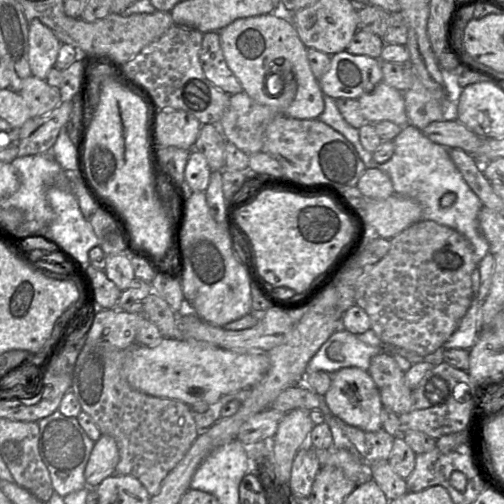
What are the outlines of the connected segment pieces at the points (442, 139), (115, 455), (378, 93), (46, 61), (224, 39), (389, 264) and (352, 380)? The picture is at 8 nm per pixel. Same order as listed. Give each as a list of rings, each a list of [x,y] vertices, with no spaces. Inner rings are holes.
[[[458,120],[434,121],[421,131],[432,142],[448,149],[460,148],[475,157],[484,139]]]
[[[101,434],[94,443],[84,471],[87,487],[95,489],[104,479],[113,475],[119,459],[119,451],[114,438]]]
[[[384,81],[371,92],[360,96],[358,102],[368,123],[391,121],[401,127],[408,124],[403,93]]]
[[[33,19],[28,24],[28,62],[33,76],[45,80],[51,68],[54,67],[61,42],[54,32],[40,20]]]
[[[273,12],[269,14],[264,14],[261,16],[254,16],[254,17],[248,17],[248,18],[239,18],[232,23],[230,23],[228,26],[223,28],[222,30],[219,31],[219,37],[220,37],[220,46],[223,52],[224,59],[226,61],[227,66],[229,69],[232,71],[232,73],[235,75],[235,77],[238,79],[240,82],[243,92],[246,93],[252,100],[255,102],[262,104],[262,105],[267,105],[276,108],[279,110],[280,113],[283,115],[286,115],[290,118],[294,119],[300,119],[300,120],[314,120],[314,119],[319,119],[320,115],[324,111],[324,98],[323,98],[323,92],[321,91],[320,85],[319,85],[319,80],[315,78],[313,75],[313,72],[310,68],[310,65],[308,63],[308,58],[307,58],[307,47],[304,45],[304,43],[301,41],[293,23],[289,19],[289,17],[282,13],[282,12]],[[269,75],[280,75],[282,84],[281,84],[281,91],[278,92],[276,90],[276,86],[271,86],[271,90],[276,94],[273,96],[270,96],[266,93],[266,85],[265,81],[266,78]]]
[[[421,220],[393,237],[390,240],[390,250],[388,253],[377,263],[367,265],[364,268],[362,275],[357,281],[356,304],[367,312],[371,320],[371,329],[384,343],[404,348],[421,356],[427,356],[443,346],[457,330],[462,318],[467,313],[472,302],[471,275],[477,267],[478,265],[476,265],[474,261],[473,246],[464,235],[452,228],[440,225],[435,221]]]
[[[356,367],[338,370],[332,375],[331,386],[324,395],[324,400],[331,413],[341,422],[366,432],[382,429],[382,401],[379,390],[368,371]]]

